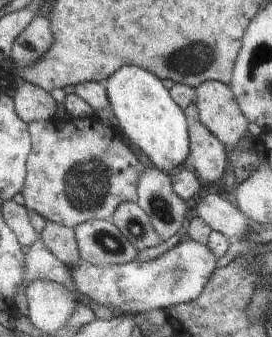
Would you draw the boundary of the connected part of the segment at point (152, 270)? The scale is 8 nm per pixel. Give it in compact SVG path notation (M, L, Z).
M194 239L179 242L153 259L136 259L109 267L83 260L81 265L69 270L73 285L69 295L75 300L76 308L80 305L92 310L107 307L115 316L136 315L140 319L150 310L167 313L173 306L196 301L205 292L216 266L218 258L213 250Z

